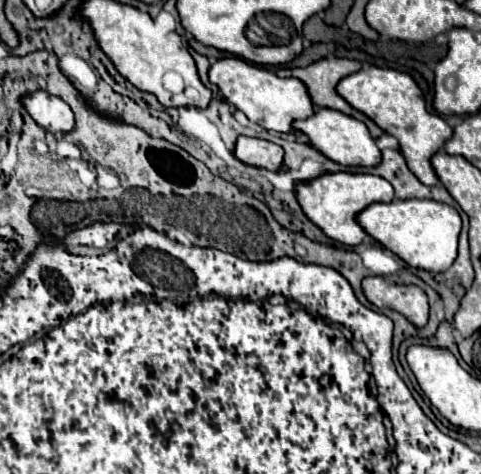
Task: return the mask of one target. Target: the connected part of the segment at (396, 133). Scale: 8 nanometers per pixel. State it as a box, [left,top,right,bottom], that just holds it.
[337,62,453,185]

